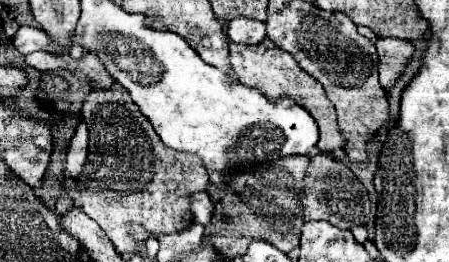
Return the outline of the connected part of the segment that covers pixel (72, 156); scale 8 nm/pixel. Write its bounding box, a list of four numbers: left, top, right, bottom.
[66,123,88,179]

